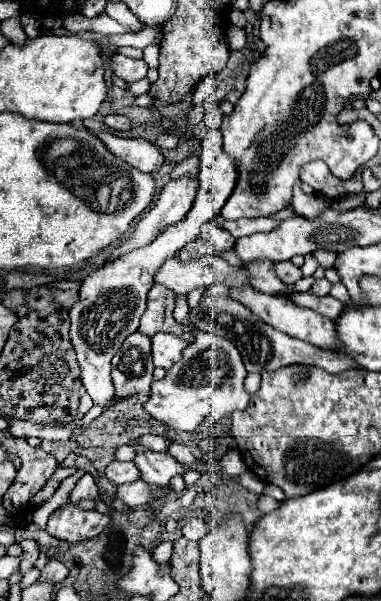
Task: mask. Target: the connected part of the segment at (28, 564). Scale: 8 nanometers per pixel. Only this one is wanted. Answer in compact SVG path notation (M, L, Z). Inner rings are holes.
M23 540L19 542L23 549L24 561L21 562L22 576L34 567L36 559L39 556L39 546L35 540Z

